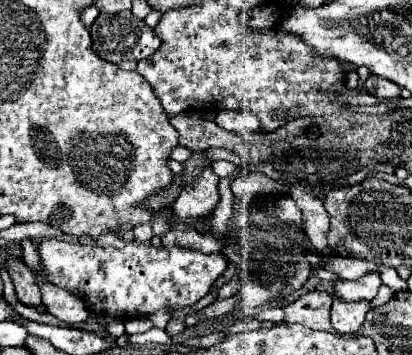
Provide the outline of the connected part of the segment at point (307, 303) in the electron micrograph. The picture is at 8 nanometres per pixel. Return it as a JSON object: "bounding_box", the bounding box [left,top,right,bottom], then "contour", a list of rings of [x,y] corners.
{"bounding_box":[286,291,334,331],"contour":[[[312,291],[302,295],[296,303],[286,305],[286,323],[300,323],[310,329],[334,331],[330,325],[330,307],[332,297],[324,291]]]}

